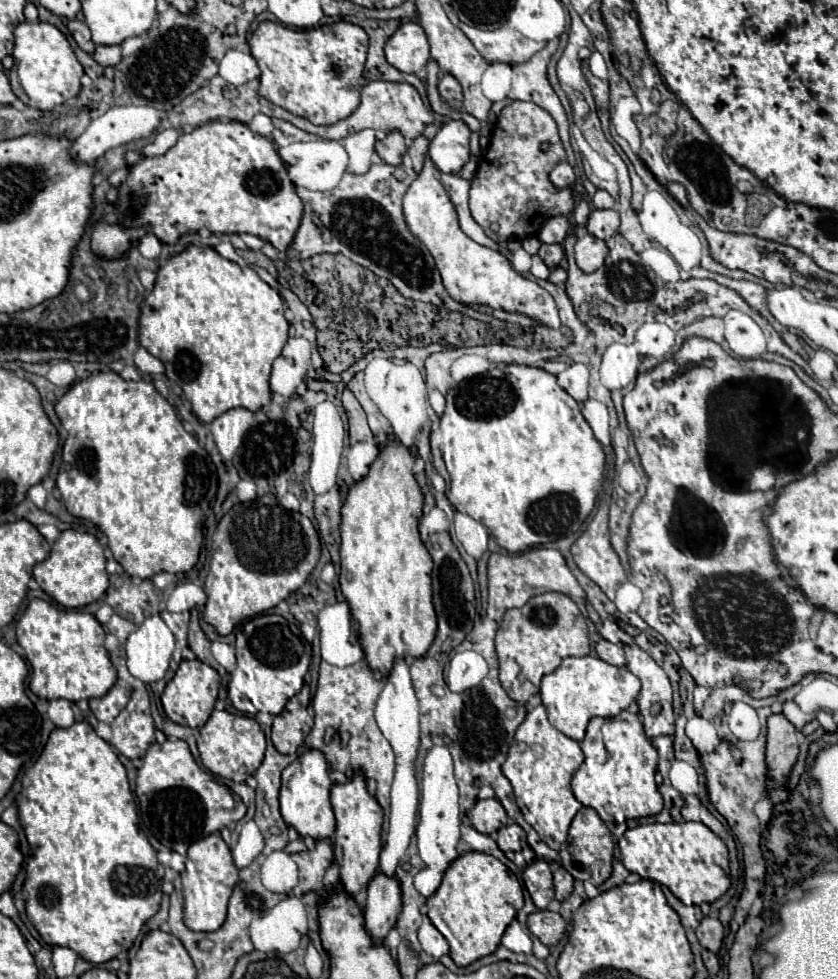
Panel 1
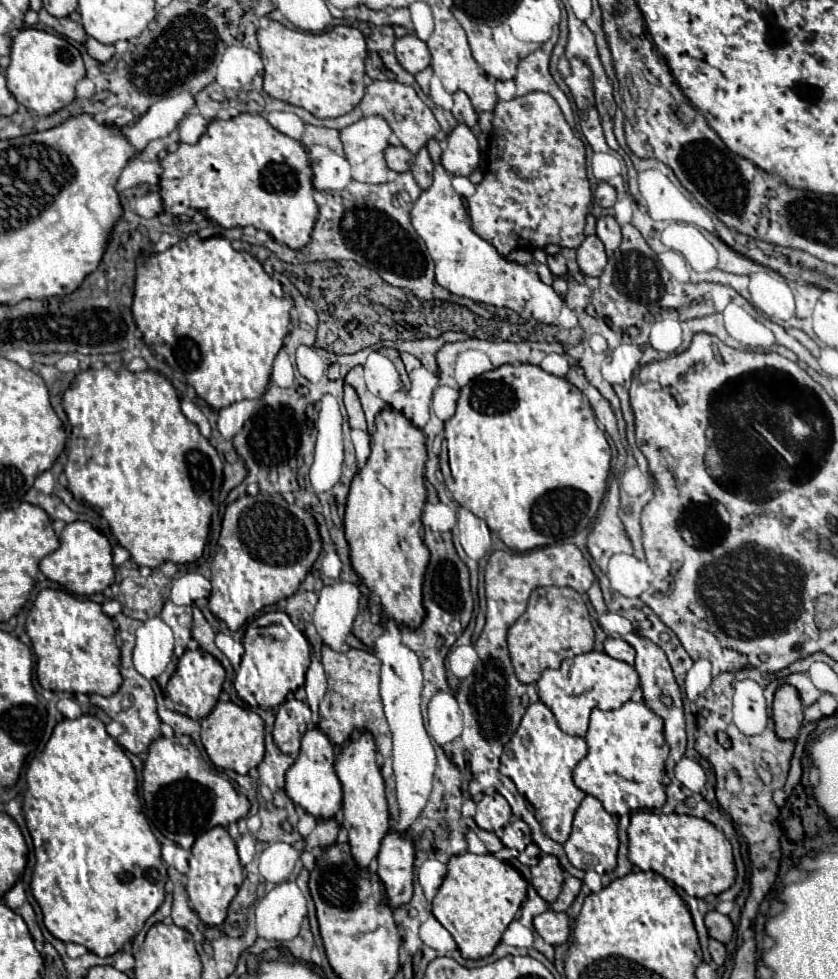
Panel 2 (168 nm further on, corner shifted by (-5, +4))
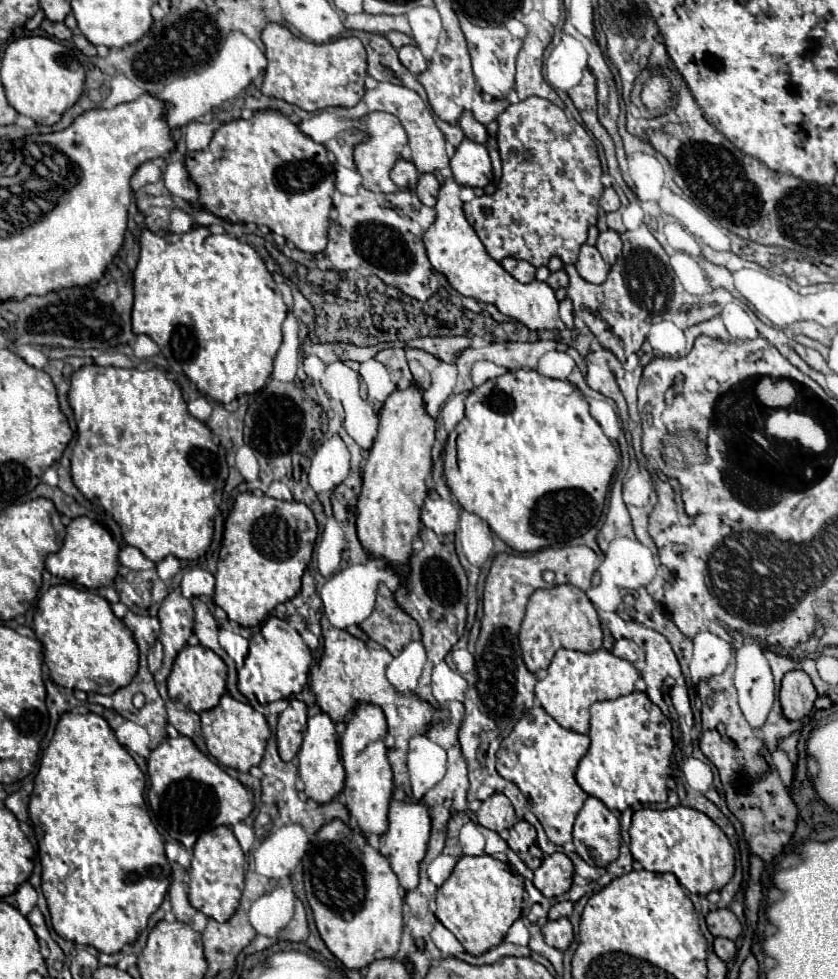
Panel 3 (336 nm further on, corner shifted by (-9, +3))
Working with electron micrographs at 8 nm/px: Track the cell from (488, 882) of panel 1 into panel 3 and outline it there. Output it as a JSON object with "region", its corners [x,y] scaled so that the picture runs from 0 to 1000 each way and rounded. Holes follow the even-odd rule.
{"region":[[[550,875],[538,896],[521,908],[521,939],[548,959],[562,975],[576,975],[586,967],[593,967],[605,949],[622,935],[624,922],[624,896],[605,882],[586,875]]]}

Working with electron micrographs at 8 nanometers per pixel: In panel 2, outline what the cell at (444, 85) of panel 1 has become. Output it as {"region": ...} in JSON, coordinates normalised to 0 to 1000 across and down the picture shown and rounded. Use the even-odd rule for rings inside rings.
{"region":[[[545,92],[543,96],[541,96],[541,118],[548,123],[548,125],[553,125],[553,127],[557,127],[560,131],[562,129],[567,129],[569,127],[569,114],[564,112],[564,108],[562,108],[562,102],[557,100],[557,96],[553,96],[550,92]]]}

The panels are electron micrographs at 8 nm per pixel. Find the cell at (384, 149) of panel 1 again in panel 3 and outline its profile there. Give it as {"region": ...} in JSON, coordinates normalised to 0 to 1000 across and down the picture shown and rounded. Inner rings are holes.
{"region":[[[476,162],[471,166],[471,171],[467,173],[467,183],[476,193],[495,193],[495,189],[500,185],[500,175],[495,173],[493,166]]]}

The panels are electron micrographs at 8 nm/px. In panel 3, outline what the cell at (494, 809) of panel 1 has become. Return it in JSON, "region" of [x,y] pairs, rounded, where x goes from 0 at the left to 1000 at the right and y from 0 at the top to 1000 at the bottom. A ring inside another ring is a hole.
{"region":[[[588,810],[584,816],[579,816],[569,828],[569,839],[586,847],[586,849],[600,849],[610,847],[617,841],[615,826],[610,824],[610,818],[600,810]]]}

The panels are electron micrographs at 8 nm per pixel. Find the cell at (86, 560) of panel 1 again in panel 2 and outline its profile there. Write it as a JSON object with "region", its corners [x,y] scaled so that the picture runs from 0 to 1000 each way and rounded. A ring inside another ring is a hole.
{"region":[[[85,533],[73,543],[70,554],[73,554],[73,558],[47,574],[49,584],[58,592],[73,597],[78,603],[94,607],[94,609],[118,607],[135,597],[137,580],[132,574],[132,558],[130,558],[130,552],[125,545],[113,541],[106,533]]]}

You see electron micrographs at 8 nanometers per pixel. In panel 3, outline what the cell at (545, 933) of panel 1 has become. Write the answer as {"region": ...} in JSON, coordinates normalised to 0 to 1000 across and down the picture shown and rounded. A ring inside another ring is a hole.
{"region":[[[669,937],[665,941],[653,941],[648,945],[648,955],[650,955],[653,965],[658,965],[667,971],[674,971],[684,961],[684,947],[681,947],[679,939]]]}

